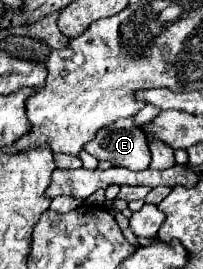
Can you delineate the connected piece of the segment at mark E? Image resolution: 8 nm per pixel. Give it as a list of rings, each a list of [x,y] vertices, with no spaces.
[[[133,118],[117,120],[95,134],[95,140],[85,144],[85,150],[97,160],[107,160],[113,166],[123,166],[129,170],[149,168],[151,154],[143,128],[133,122]]]

